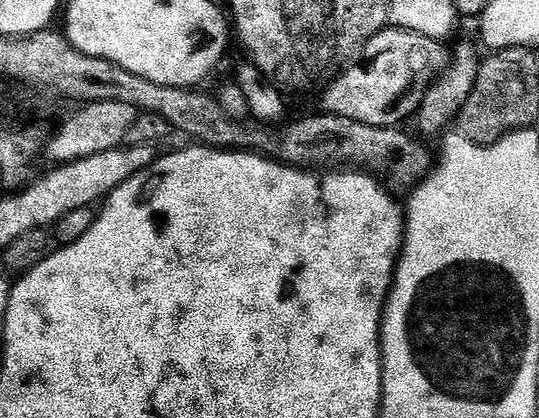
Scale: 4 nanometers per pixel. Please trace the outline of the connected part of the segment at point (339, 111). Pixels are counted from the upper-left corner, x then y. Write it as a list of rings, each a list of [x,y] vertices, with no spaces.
[[[392,25],[386,26],[385,30],[380,31],[375,37],[371,37],[365,45],[365,50],[361,52],[359,58],[352,65],[345,68],[336,79],[324,90],[325,107],[324,110],[331,115],[338,115],[339,117],[347,117],[347,121],[359,121],[359,125],[375,125],[376,127],[397,127],[404,119],[412,120],[416,116],[419,105],[423,101],[426,91],[445,74],[451,62],[450,48],[445,48],[446,44],[439,39],[432,39],[431,37],[423,37],[414,31],[402,31],[401,28]]]

